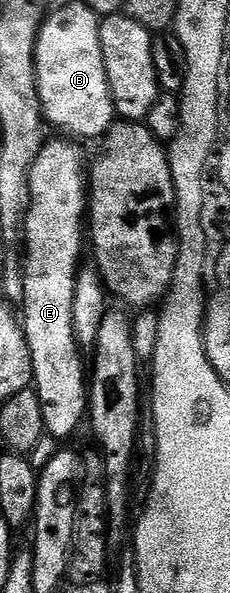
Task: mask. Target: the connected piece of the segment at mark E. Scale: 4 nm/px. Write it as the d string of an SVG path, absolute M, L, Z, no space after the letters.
M51 141L44 142L43 148L41 149L41 153L37 157L37 161L33 165L33 169L31 170L31 208L27 211L27 217L25 220L25 266L23 268L23 301L21 304L21 310L23 310L23 317L21 315L21 328L23 331L24 337L27 339L27 348L29 349L29 353L31 354L31 378L33 380L33 389L36 393L39 394L39 399L43 402L41 405L41 417L43 418L43 429L44 432L48 436L51 435L55 439L67 439L70 437L71 434L74 433L75 430L78 429L79 426L84 426L85 420L88 418L89 415L89 379L88 376L85 374L85 367L83 371L83 367L79 364L79 354L81 354L80 348L77 346L75 342L75 330L73 329L73 293L75 292L75 277L76 274L81 266L81 260L79 260L79 250L82 247L85 247L85 163L83 167L83 155L81 152L78 151L76 144L71 141L63 141L67 143L51 143Z

